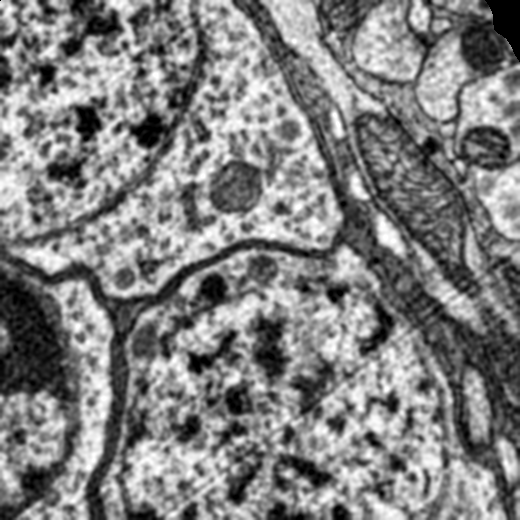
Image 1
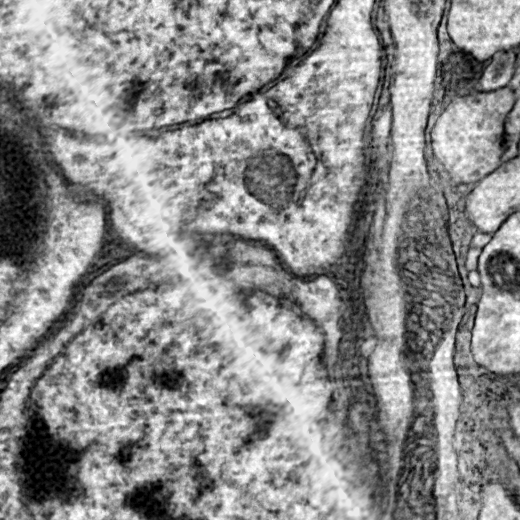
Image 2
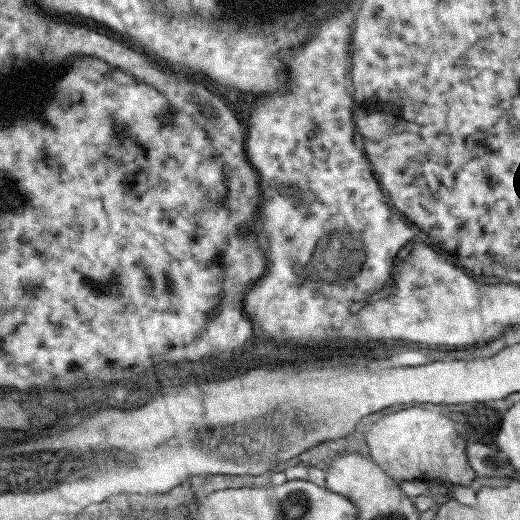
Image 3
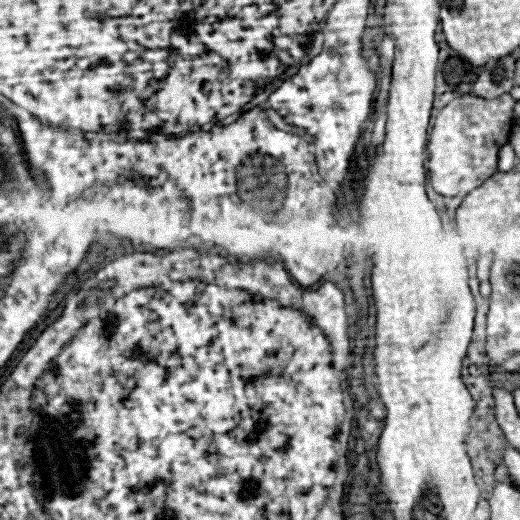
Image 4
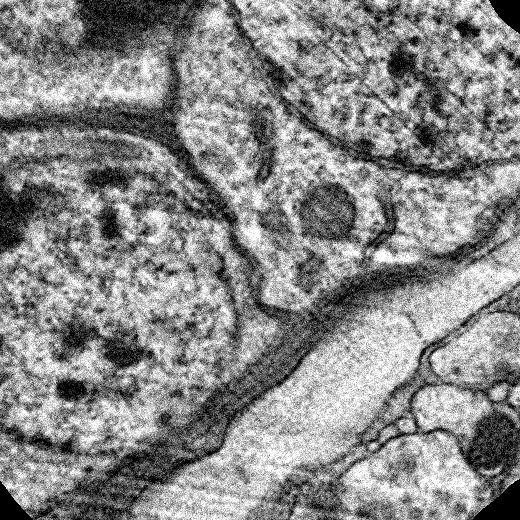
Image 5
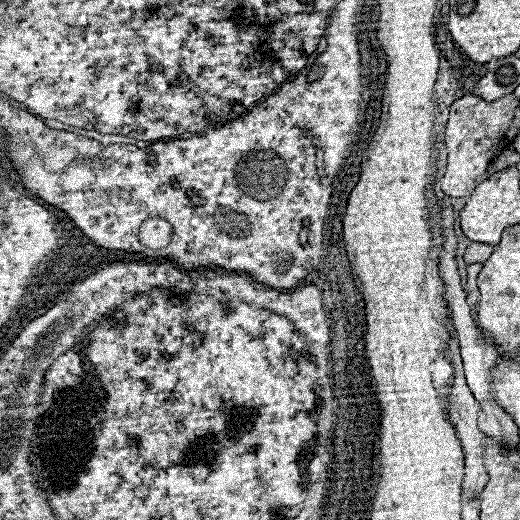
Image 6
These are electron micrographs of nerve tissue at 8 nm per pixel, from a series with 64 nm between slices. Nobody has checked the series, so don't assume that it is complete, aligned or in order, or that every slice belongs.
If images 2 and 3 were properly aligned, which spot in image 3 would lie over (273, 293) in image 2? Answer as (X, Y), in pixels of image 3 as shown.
(224, 286)

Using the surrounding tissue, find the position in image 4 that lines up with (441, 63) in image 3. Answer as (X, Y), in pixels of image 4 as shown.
(97, 42)

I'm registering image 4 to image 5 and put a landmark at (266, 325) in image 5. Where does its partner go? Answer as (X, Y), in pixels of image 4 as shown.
(322, 297)

